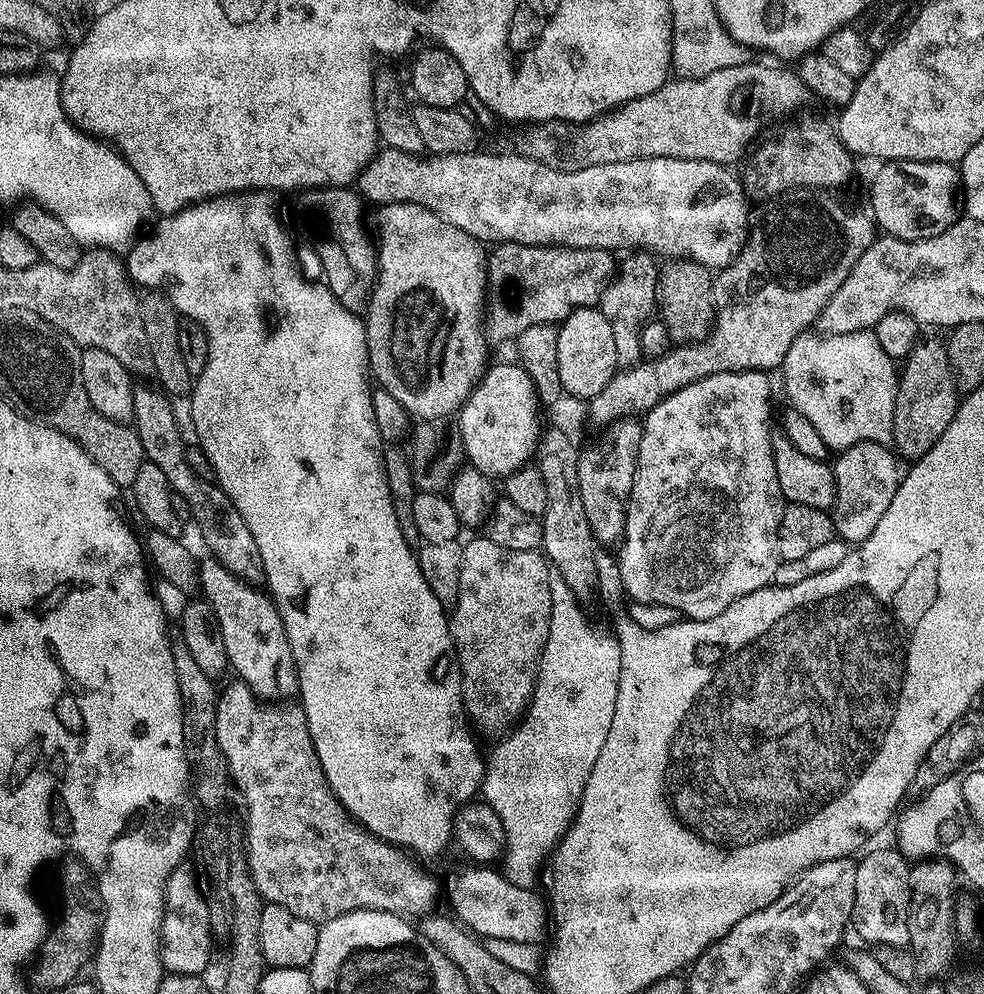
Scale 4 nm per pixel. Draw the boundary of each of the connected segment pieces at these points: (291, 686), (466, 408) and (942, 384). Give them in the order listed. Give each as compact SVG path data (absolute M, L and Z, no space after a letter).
M204 558L199 561L200 566L200 586L199 591L203 599L211 604L214 614L218 618L218 626L222 630L222 642L226 642L226 654L231 671L237 672L239 679L247 686L255 696L260 697L265 702L288 702L297 695L300 690L298 674L296 673L296 663L294 654L290 650L290 642L286 638L284 623L280 617L275 603L263 591L251 584L239 580L226 566L222 566L217 560Z
M493 363L484 374L480 385L468 395L468 400L458 413L458 427L460 437L464 443L464 454L467 463L478 469L489 478L503 478L518 469L525 467L528 460L537 455L542 427L540 428L540 411L542 405L539 397L536 396L536 387L532 384L531 378L526 370L521 368L519 363L496 364Z
M921 339L903 361L896 385L896 409L892 423L892 444L908 462L915 462L942 438L946 426L956 413L958 389L952 368L948 365L948 350L943 339Z

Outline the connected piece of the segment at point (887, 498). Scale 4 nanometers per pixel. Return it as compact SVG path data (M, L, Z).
M872 440L845 448L837 456L840 457L832 464L836 479L836 502L830 509L830 515L839 539L859 542L874 534L874 526L878 526L882 514L886 514L900 485L902 468L896 465L897 453L889 445L876 444Z

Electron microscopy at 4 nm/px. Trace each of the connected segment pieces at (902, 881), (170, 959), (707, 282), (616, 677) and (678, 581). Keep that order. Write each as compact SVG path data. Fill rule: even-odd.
M895 847L865 851L859 857L854 878L854 906L851 927L868 943L868 946L886 944L908 948L910 938L910 864Z
M193 865L177 866L166 882L164 921L160 927L160 962L165 973L174 976L199 976L212 956L214 937L210 930L210 914L204 901L201 881L192 873Z
M687 258L665 263L660 268L658 285L658 316L668 327L670 338L680 346L689 342L708 339L716 323L716 306L714 303L713 269L695 264Z
M552 570L548 573L550 582L550 630L544 643L544 649L540 651L540 669L536 672L536 688L532 692L532 699L528 702L526 715L517 723L516 727L499 741L500 744L492 753L487 753L484 766L484 782L482 785L483 799L498 814L500 826L504 830L504 850L502 853L502 871L512 884L520 888L532 888L535 885L536 875L540 867L545 867L546 861L551 857L555 847L566 835L572 820L580 808L580 799L586 790L586 778L590 778L590 770L594 770L594 761L602 751L602 745L606 743L606 734L610 734L610 722L614 722L614 706L618 702L618 681L620 680L620 665L614 662L614 640L611 635L602 636L594 632L586 617L580 613L581 605L576 596L566 586L562 574Z
M719 372L670 393L643 417L644 433L642 442L638 446L634 486L630 490L628 499L626 530L618 548L618 563L624 590L635 603L674 606L674 610L681 617L689 620L709 620L722 614L722 610L726 610L730 602L759 588L769 587L773 583L774 570L778 570L781 561L778 550L778 526L782 522L786 501L782 494L782 486L778 486L778 470L774 470L772 453L774 432L773 429L768 429L772 400L764 393L764 379L766 376L763 372Z

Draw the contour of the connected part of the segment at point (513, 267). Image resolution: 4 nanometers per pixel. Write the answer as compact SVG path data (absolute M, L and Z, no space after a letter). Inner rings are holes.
M497 243L488 256L489 301L500 300L508 312L499 312L489 307L486 312L486 331L493 341L515 341L522 330L532 324L554 324L567 318L576 308L591 308L599 305L600 296L608 289L618 271L618 260L607 248L568 248L555 244L506 244Z

